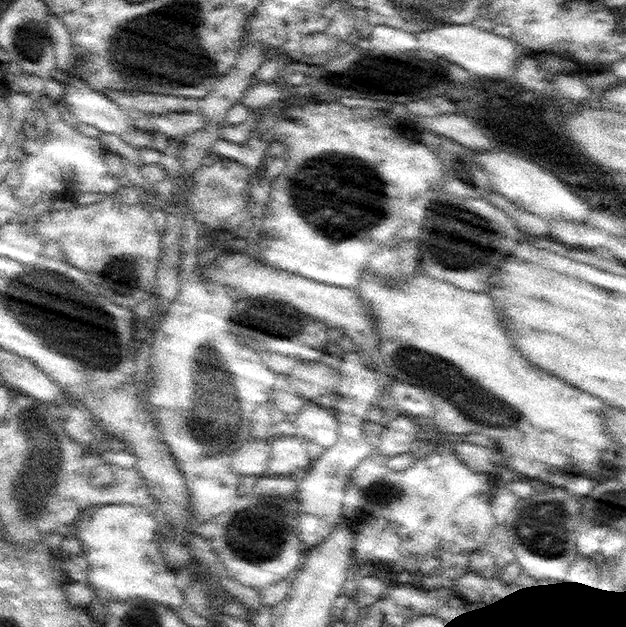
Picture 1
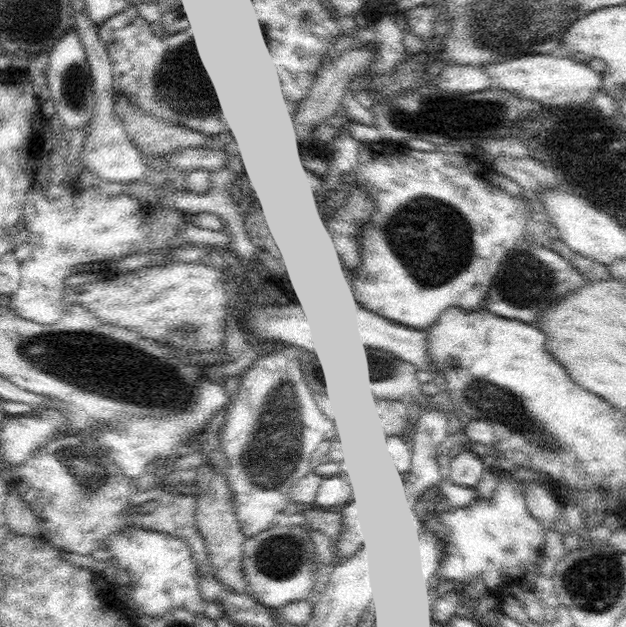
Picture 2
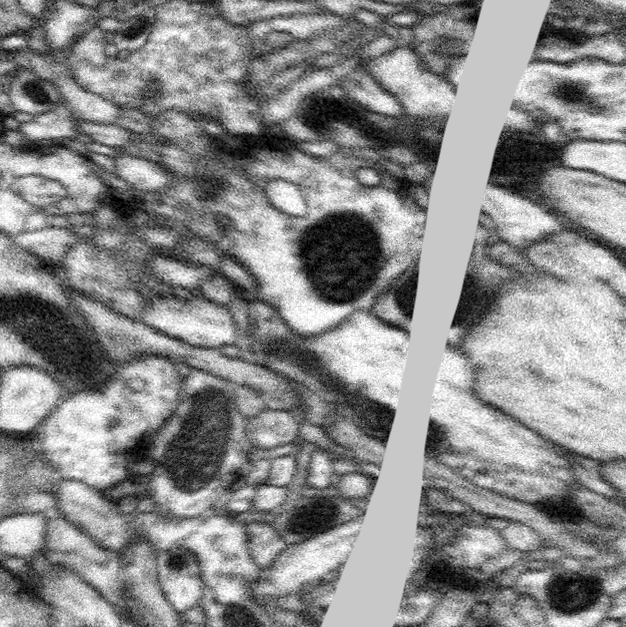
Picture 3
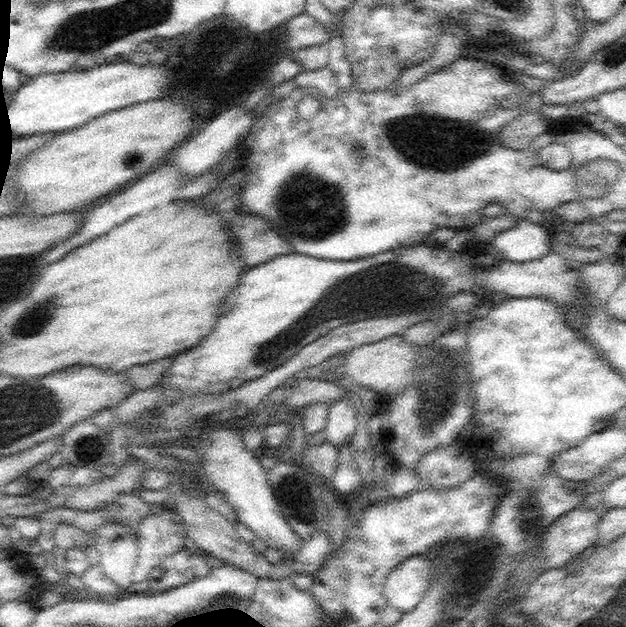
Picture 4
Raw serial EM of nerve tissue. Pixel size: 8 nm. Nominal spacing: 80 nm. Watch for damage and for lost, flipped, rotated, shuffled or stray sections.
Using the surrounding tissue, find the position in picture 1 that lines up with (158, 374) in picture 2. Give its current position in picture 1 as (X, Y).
(98, 325)

